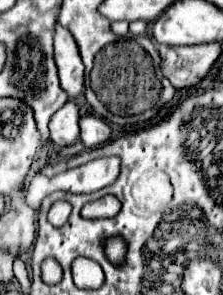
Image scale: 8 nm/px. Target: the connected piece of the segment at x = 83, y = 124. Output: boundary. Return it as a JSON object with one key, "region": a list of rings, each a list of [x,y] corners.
{"region":[[[85,113],[81,115],[79,119],[79,139],[83,141],[83,145],[87,149],[91,147],[99,147],[101,143],[107,143],[111,139],[111,127],[97,115],[91,115],[91,113]]]}

